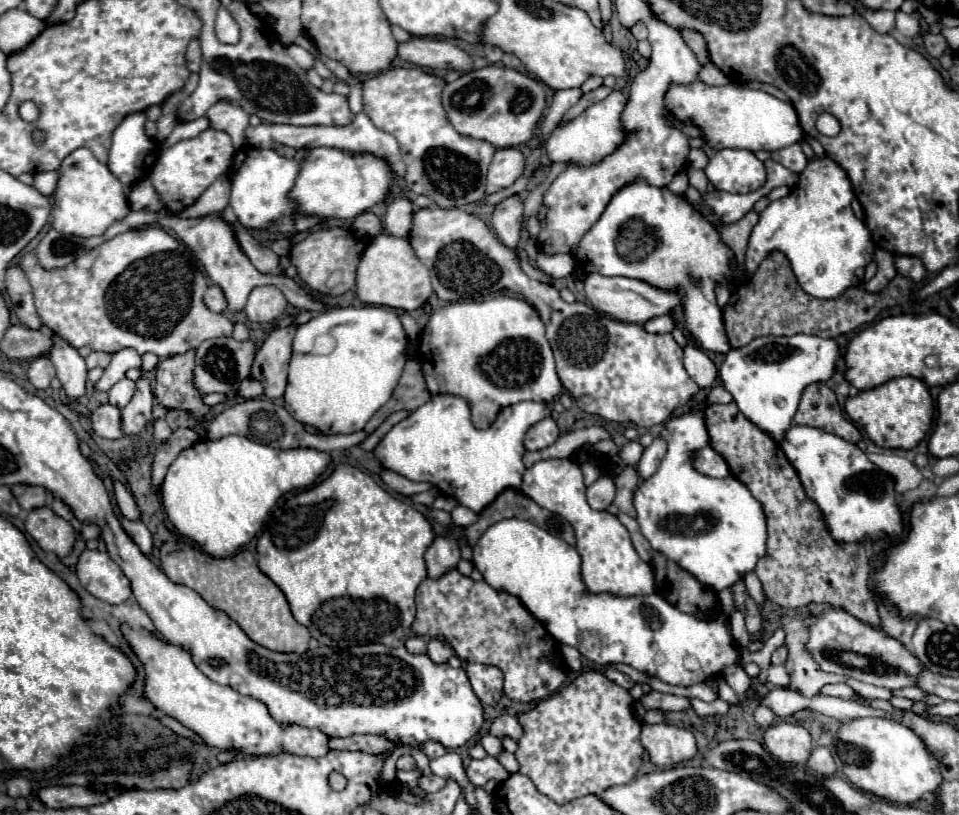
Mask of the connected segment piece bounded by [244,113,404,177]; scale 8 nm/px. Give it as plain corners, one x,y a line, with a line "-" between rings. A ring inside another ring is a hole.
358,113
354,117
354,121
350,125
344,125
344,127
318,127
318,125
316,127
296,127
296,125
260,123
256,127
248,125
244,135
246,135
246,141
252,147
258,147
258,149
276,149
278,145
288,145
288,147
294,147
294,149
336,147
336,149
342,149
342,151
348,151
348,153
374,153
374,155
390,161
394,173
398,177
404,177
404,163
402,163
402,157
400,157
398,141
390,133
386,133
382,129
376,129
376,125
372,125
372,121
364,113

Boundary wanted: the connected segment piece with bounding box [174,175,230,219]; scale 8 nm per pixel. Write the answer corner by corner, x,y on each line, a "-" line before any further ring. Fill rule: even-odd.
220,175
190,207
186,207
180,213
174,213
176,217
182,219
190,219
190,217
202,217
202,215
210,215
210,213
220,213
226,209
230,199
230,177
228,175

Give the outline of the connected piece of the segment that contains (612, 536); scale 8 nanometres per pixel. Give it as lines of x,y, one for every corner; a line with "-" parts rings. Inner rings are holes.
572,459
538,461
534,467
526,469
522,493
540,507
558,513
574,527
576,549
582,557
582,579
592,593
614,593
622,597
654,593
652,567
638,557
628,537
628,531
618,521
618,517
610,515
608,511
594,511
586,503
586,485
576,461

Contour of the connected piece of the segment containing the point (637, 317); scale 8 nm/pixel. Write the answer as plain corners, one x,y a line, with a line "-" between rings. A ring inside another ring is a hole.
588,273
584,277
584,291
588,301
592,303
594,309
604,311
612,319
624,321
624,323
638,323
644,325
652,317
670,313
678,303
682,293
680,291
666,291
658,289
654,285
648,285
640,279
630,279
630,277
604,277
600,273

